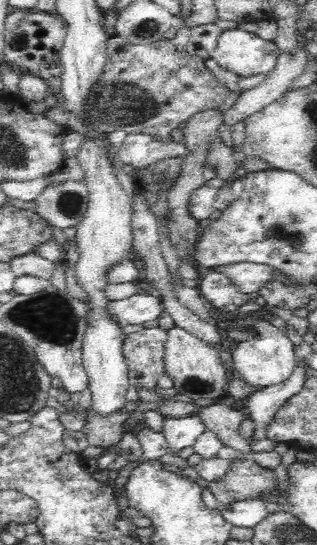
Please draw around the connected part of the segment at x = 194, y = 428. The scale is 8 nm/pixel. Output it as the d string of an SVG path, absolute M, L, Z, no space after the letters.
M198 417L183 418L183 420L167 420L162 430L165 435L167 453L179 454L185 448L191 448L196 443L197 437L206 426Z

